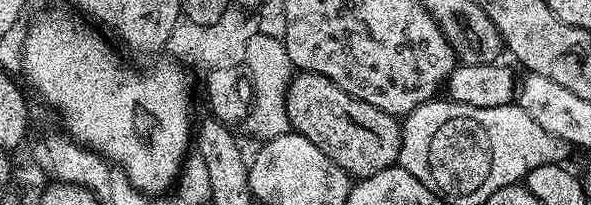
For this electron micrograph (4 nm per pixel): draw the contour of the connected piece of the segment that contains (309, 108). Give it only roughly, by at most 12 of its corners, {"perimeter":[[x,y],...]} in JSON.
{"perimeter":[[310,70],[285,93],[290,127],[354,179],[397,162],[398,115]]}

